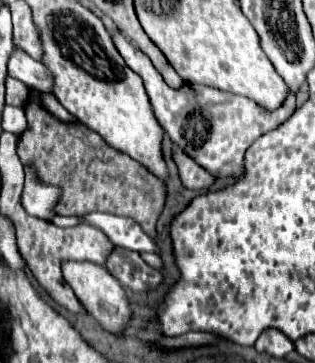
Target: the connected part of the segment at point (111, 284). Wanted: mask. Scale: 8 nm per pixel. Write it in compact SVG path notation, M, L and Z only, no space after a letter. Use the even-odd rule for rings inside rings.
M64 260L62 262L62 276L66 284L74 290L78 300L84 304L86 312L92 314L106 330L110 332L120 332L124 324L130 322L130 302L120 286L120 282L100 264L94 262L74 262L74 260Z

